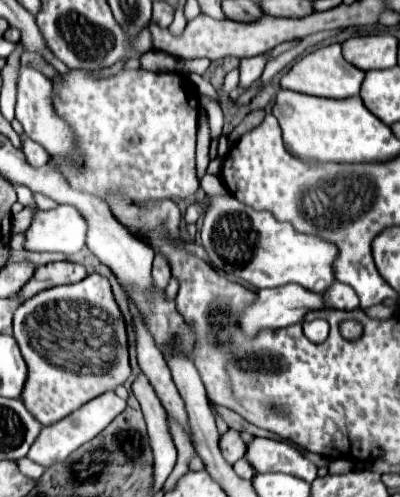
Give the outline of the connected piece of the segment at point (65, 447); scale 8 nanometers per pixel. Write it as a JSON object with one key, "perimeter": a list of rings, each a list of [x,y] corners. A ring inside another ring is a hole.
{"perimeter":[[[106,391],[106,393],[102,393],[100,397],[94,397],[94,399],[88,401],[86,405],[82,405],[78,411],[70,413],[68,417],[64,417],[62,421],[44,427],[44,429],[40,431],[36,443],[30,447],[28,459],[40,463],[42,467],[50,467],[50,465],[54,465],[54,463],[64,461],[72,451],[76,451],[80,445],[84,445],[84,443],[88,443],[90,439],[94,439],[102,429],[106,429],[108,423],[110,423],[116,415],[120,415],[120,413],[124,411],[124,407],[126,407],[126,401],[120,399],[114,391]]]}

